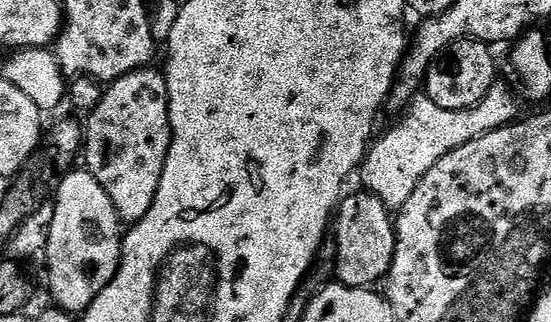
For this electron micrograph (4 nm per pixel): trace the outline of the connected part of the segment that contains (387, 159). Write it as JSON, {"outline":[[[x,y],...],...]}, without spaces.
{"outline":[[[502,84],[494,85],[488,96],[484,96],[484,100],[471,110],[454,113],[448,108],[432,104],[425,96],[411,98],[405,110],[406,115],[395,126],[390,126],[382,135],[377,135],[360,167],[362,182],[366,185],[363,187],[377,196],[391,212],[401,210],[428,168],[448,156],[448,152],[476,140],[481,134],[509,126],[519,117],[509,88]]]}

